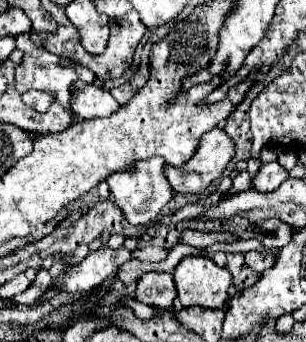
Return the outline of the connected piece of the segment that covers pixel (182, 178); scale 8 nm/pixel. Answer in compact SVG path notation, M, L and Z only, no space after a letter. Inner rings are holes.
M215 127L205 137L201 137L201 145L195 155L181 167L165 167L165 175L177 193L201 195L213 179L219 179L227 167L227 163L235 155L235 143L229 135Z

